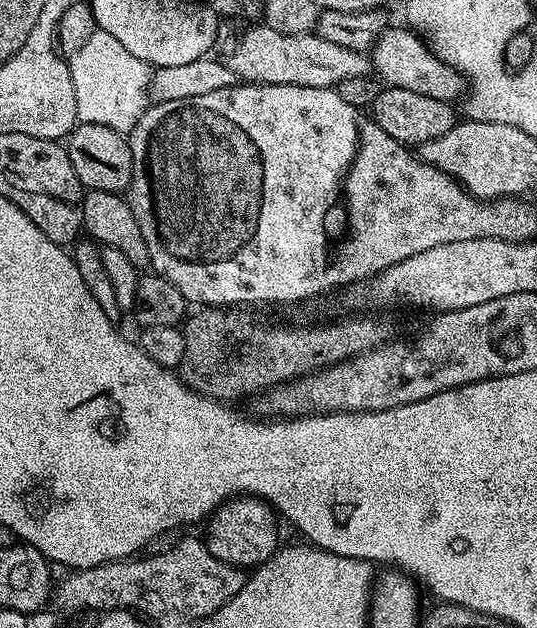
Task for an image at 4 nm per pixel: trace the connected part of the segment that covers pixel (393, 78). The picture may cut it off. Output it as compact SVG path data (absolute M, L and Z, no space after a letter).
M390 29L379 32L379 38L375 40L369 51L374 74L388 87L410 89L413 93L421 93L425 97L437 97L437 101L451 103L455 100L457 91L462 87L464 90L463 74L439 59L426 42L421 43L415 37L417 35L411 33L390 31Z

